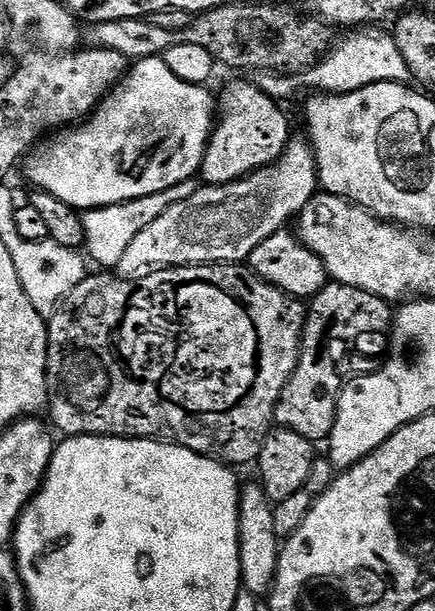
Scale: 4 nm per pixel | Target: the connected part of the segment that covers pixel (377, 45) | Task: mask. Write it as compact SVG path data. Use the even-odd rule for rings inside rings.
M361 29L350 39L336 44L335 50L327 58L304 72L274 73L260 71L255 82L261 92L267 93L272 99L286 101L295 96L305 87L307 90L322 94L345 95L361 88L370 87L372 83L403 83L410 82L407 61L403 61L403 53L395 45L392 34L385 29ZM341 43L341 44L340 44ZM337 51L337 52L336 52Z

